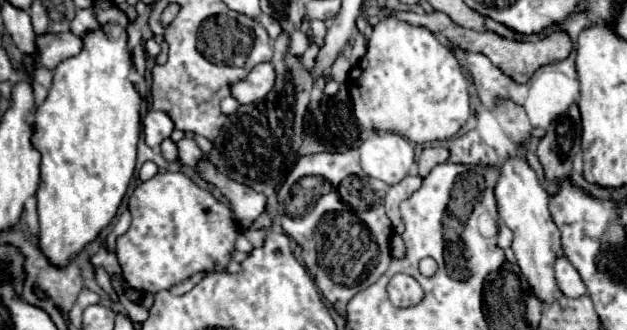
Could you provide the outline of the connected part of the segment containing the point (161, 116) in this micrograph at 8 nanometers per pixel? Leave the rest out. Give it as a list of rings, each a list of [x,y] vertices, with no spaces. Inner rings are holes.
[[[149,111],[145,117],[143,117],[143,133],[145,133],[145,143],[157,151],[161,141],[167,139],[173,131],[173,121],[169,119],[167,113],[163,111]]]

